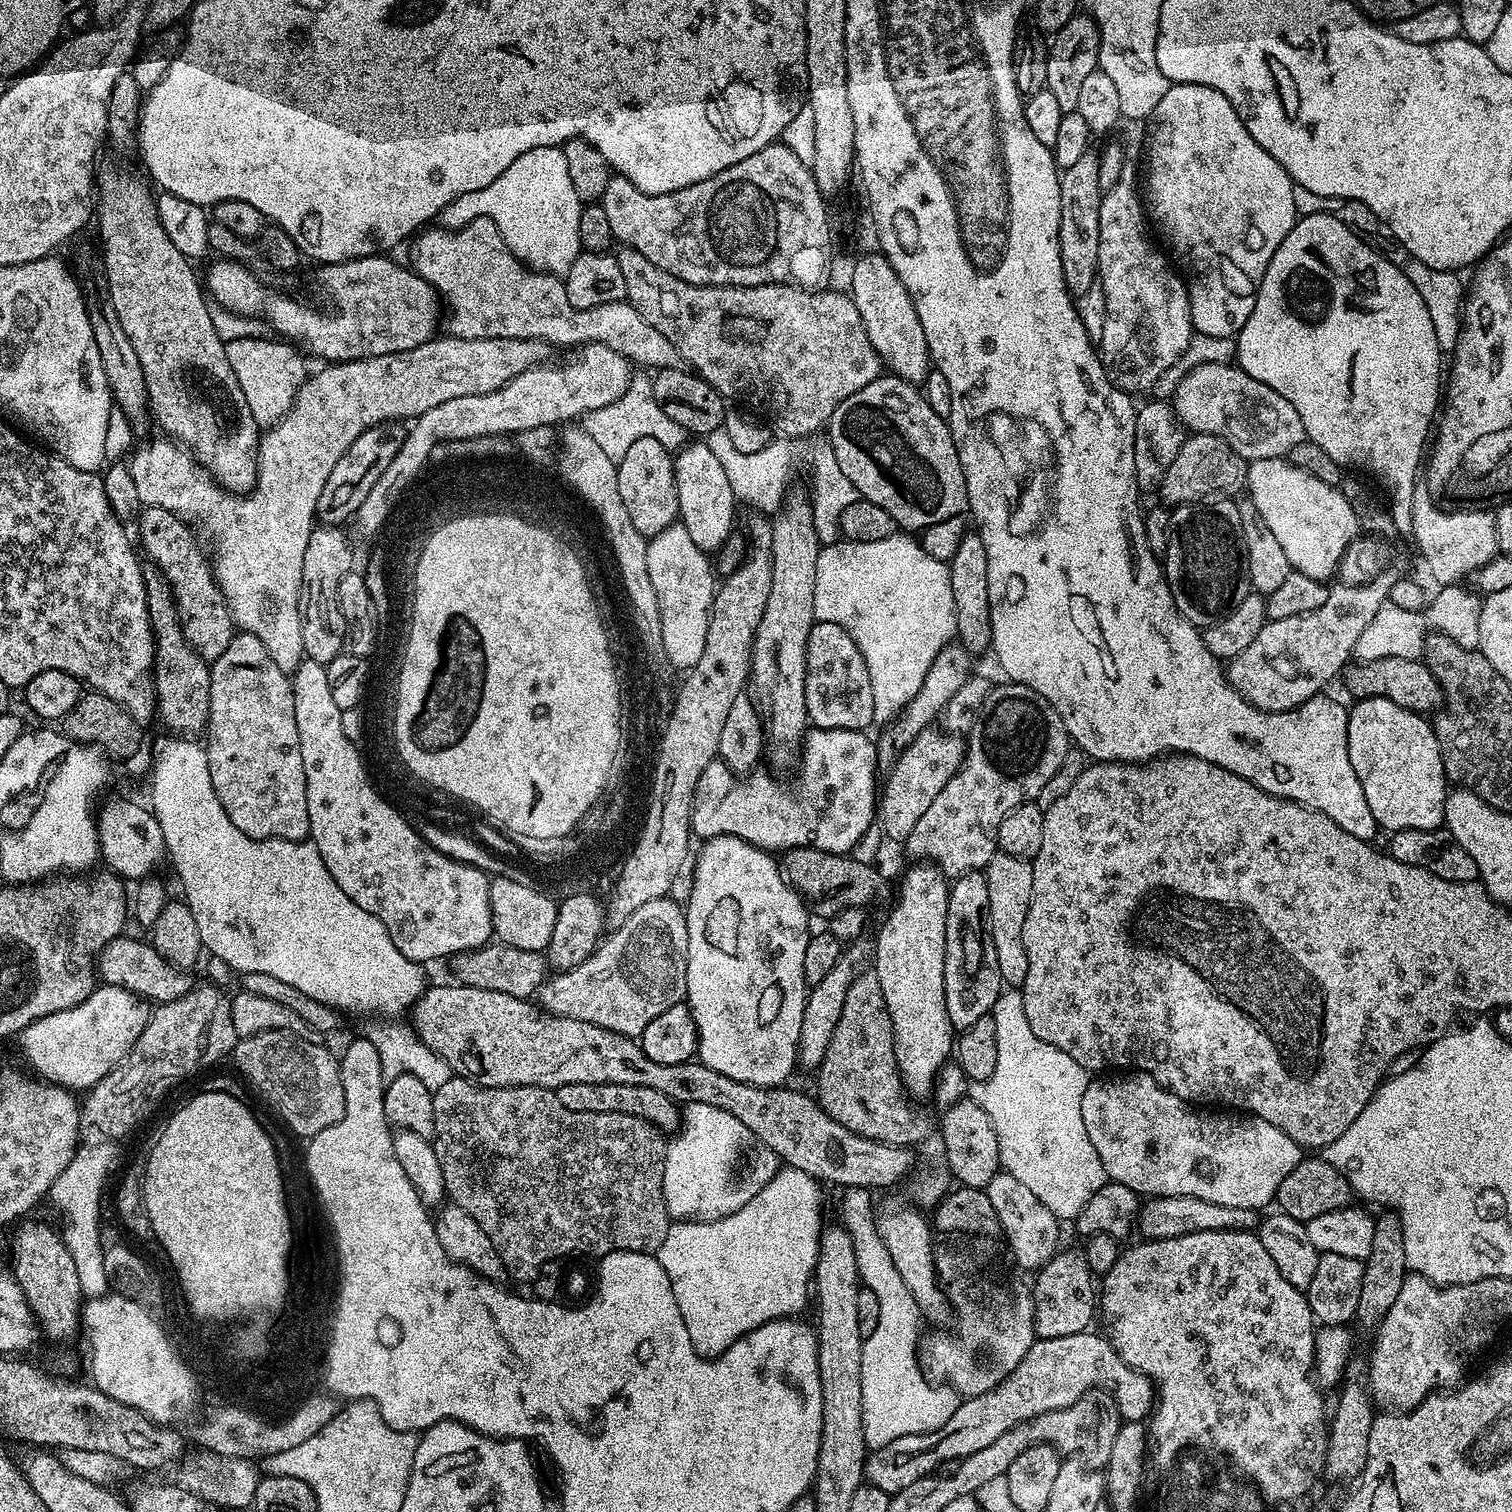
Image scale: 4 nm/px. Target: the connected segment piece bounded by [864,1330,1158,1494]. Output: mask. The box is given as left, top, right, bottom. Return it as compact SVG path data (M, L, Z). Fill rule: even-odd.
M1085 1330L1078 1334L1066 1334L1066 1338L1046 1338L1045 1340L1037 1338L1030 1346L1030 1350L1026 1350L1026 1358L1018 1362L1018 1366L1000 1385L991 1388L989 1392L961 1399L954 1414L950 1414L950 1422L946 1422L946 1426L929 1432L906 1434L902 1438L894 1438L894 1442L886 1442L875 1450L869 1451L868 1458L864 1462L865 1481L878 1486L878 1490L886 1490L889 1494L906 1490L906 1486L918 1482L918 1478L933 1475L950 1458L965 1460L970 1454L978 1454L978 1450L990 1446L990 1442L1002 1438L1006 1430L1038 1414L1074 1406L1091 1393L1088 1392L1091 1388L1108 1388L1107 1395L1118 1405L1118 1411L1125 1421L1147 1421L1151 1417L1154 1401L1158 1395L1152 1381L1126 1362L1122 1362L1122 1358L1113 1350L1111 1343L1103 1335L1100 1336L1095 1336L1092 1330Z

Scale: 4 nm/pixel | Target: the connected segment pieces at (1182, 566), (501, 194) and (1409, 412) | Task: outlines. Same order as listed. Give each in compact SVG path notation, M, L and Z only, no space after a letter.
M1213 498L1171 509L1170 542L1162 557L1164 577L1174 594L1174 606L1203 630L1218 622L1250 594L1250 570L1242 534L1240 506L1232 498Z
M563 147L535 148L514 158L490 186L454 198L440 211L438 224L441 228L461 228L474 222L474 218L490 218L498 226L506 246L523 264L538 272L563 277L582 251L578 238L581 207L582 201L574 194L570 182Z
M1330 212L1301 215L1290 230L1290 234L1282 238L1282 246L1274 250L1274 258L1270 258L1266 266L1266 274L1260 283L1254 310L1250 318L1246 318L1246 326L1242 326L1242 330L1236 333L1234 339L1236 341L1234 360L1238 367L1260 384L1270 386L1270 390L1278 390L1278 394L1282 394L1282 398L1286 398L1286 402L1290 402L1290 406L1298 410L1298 418L1302 418L1305 437L1322 446L1322 450L1326 450L1326 454L1330 454L1334 462L1338 462L1341 466L1353 464L1364 472L1373 472L1388 487L1388 492L1392 495L1393 505L1391 504L1390 511L1397 533L1411 533L1412 499L1414 490L1418 487L1416 475L1419 472L1421 475L1426 445L1429 443L1430 433L1433 431L1434 421L1442 404L1442 376L1440 380L1442 353L1438 346L1438 334L1434 332L1434 322L1430 318L1430 310L1426 308L1426 302L1422 300L1422 294L1418 294L1414 282L1410 282L1407 271L1401 265L1389 260L1379 248L1372 247L1367 240L1351 232L1340 221L1339 215Z

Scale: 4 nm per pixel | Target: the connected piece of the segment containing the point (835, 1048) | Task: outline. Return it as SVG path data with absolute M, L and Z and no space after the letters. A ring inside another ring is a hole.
M864 970L854 978L849 992L846 993L846 1003L842 1006L842 1018L838 1018L834 1038L830 1038L826 1058L822 1058L815 1076L814 1096L823 1112L838 1123L844 1124L846 1130L862 1138L877 1140L883 1144L920 1146L933 1131L934 1120L931 1120L922 1109L912 1105L915 1103L910 1099L900 1077L898 1062L894 1054L890 1010L886 1010L886 998L882 998L882 982L878 982L875 971Z

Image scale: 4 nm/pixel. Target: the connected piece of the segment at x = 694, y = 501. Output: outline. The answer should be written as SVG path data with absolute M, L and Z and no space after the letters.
M688 442L675 453L674 482L678 490L678 520L686 526L694 546L703 552L712 554L726 542L726 538L734 530L732 519L736 516L738 501L734 490L730 490L730 478L726 478L726 470L710 454L707 442Z

